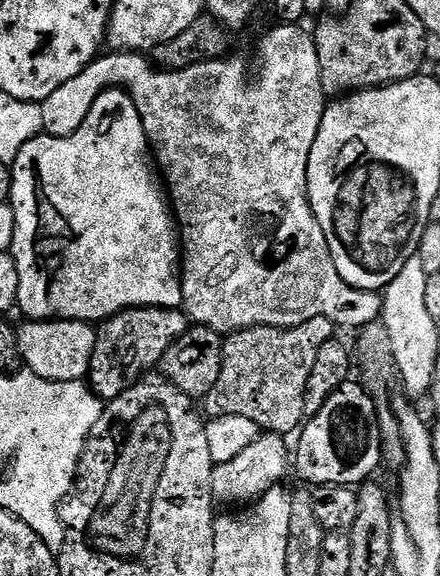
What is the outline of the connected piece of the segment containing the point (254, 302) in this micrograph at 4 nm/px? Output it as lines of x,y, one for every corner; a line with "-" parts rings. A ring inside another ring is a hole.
279,24
262,41
258,49
258,57
262,60
262,70
258,73
258,81
250,81
250,73
242,61
219,59
200,63
196,67
188,67
180,71
163,71
157,68
149,56
141,53
107,52
99,56
76,79
68,79
64,87
52,91
48,99
41,102
43,111
43,127
47,137
64,137
68,130
73,131
82,126
88,119
88,111
92,103
96,103
99,95
108,89
121,87
130,94
140,111
140,119
144,123
146,139
150,143
153,160
160,170
161,180
168,190
168,200
172,206
173,216
180,226
180,268
182,270
182,303
187,318
193,324
203,325
216,332
229,335
239,329
251,329
257,325
267,325
277,329
291,329
300,323
308,323
308,319
328,319
335,325
346,329
365,330
366,326
375,324
382,315
383,294
368,289
357,289
344,279
340,279
340,271
336,271
336,263
332,259
332,251
328,251
328,239
324,239
324,231
316,219
310,206
306,184
308,183
308,155
312,155
312,143
316,143
316,135
320,131
322,116
328,104
326,92
320,83
320,59
316,55
316,43
309,32
302,30
301,24

